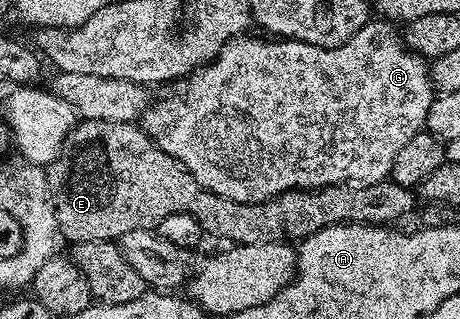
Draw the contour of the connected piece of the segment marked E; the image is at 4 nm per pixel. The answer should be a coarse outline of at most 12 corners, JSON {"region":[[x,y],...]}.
{"region":[[81,120],[53,184],[65,242],[194,215],[232,245],[392,227],[413,190],[214,195],[139,124]]}

